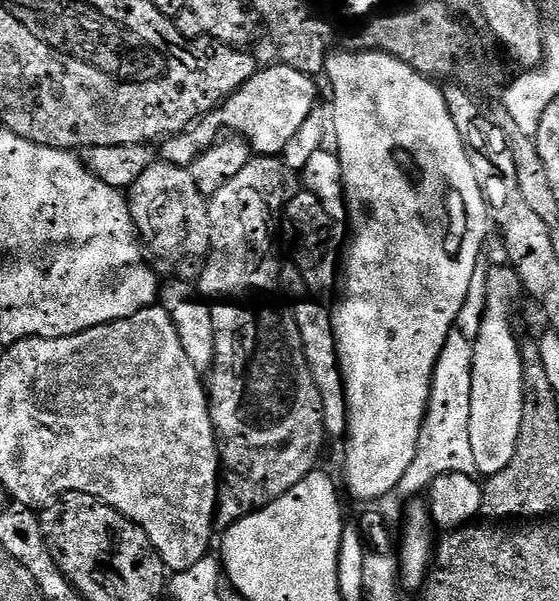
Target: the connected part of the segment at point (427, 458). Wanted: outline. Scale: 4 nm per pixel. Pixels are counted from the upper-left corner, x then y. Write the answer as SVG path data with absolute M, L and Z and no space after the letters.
M455 329L450 332L448 341L444 345L444 349L440 353L440 357L436 363L436 369L434 370L434 381L433 385L430 387L430 404L427 405L426 417L423 421L422 429L419 431L418 444L415 447L415 457L412 459L412 463L408 466L407 472L404 473L404 477L400 478L400 483L397 487L397 494L400 495L414 495L410 497L418 497L418 495L427 490L430 484L434 480L439 479L441 475L451 475L452 473L460 473L461 475L478 475L478 470L476 469L476 460L474 454L472 453L472 436L468 434L468 417L472 417L472 361L474 360L474 339L471 336L466 336L461 329Z

